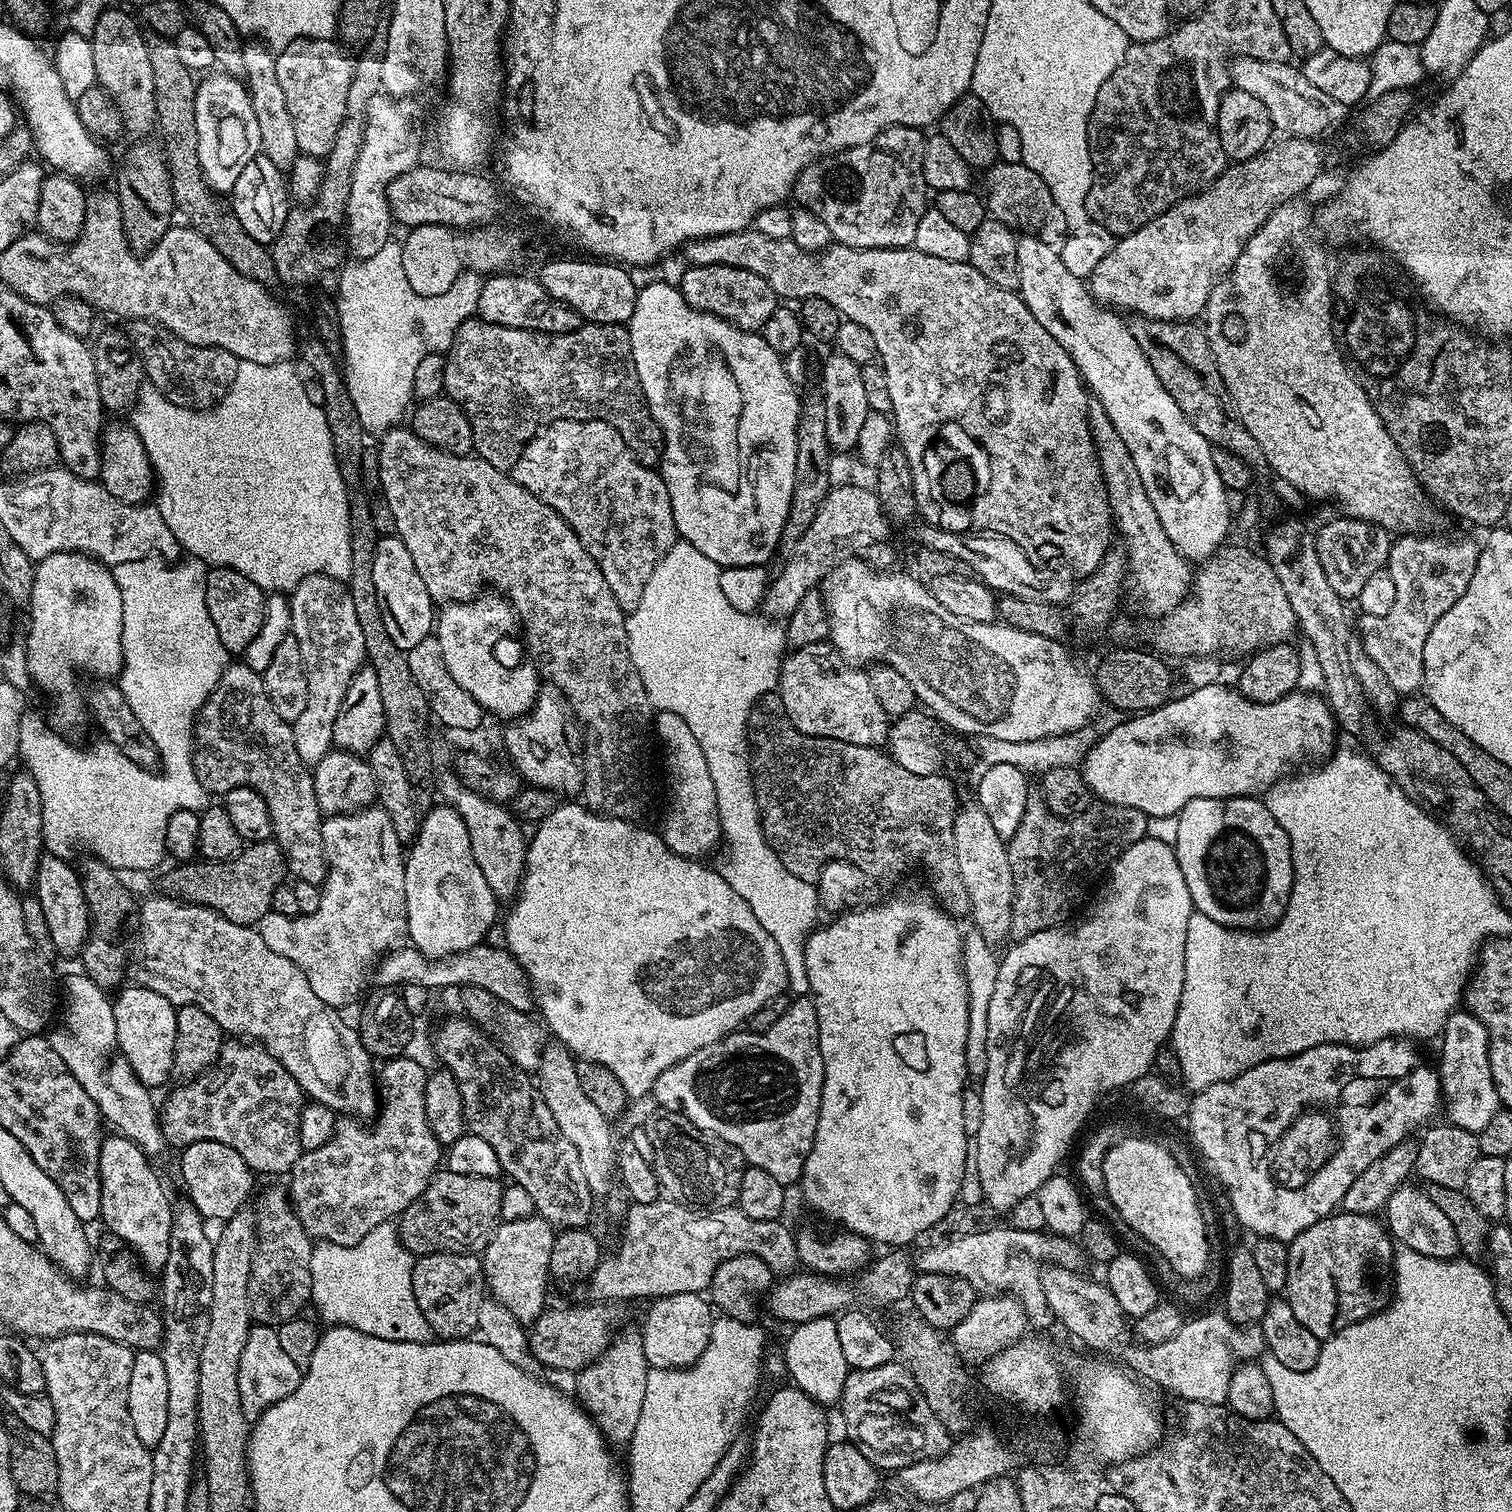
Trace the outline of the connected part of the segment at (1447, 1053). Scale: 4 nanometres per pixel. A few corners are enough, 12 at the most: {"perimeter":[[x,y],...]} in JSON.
{"perimeter":[[1457,1010],[1439,1037],[1447,1123],[1479,1134],[1502,1105],[1488,1031]]}

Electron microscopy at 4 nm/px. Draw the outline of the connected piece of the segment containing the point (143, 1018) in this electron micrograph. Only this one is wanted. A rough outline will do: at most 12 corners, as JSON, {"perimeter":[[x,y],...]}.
{"perimeter":[[143,986],[112,1000],[118,1046],[149,1090],[173,1079],[176,1009]]}

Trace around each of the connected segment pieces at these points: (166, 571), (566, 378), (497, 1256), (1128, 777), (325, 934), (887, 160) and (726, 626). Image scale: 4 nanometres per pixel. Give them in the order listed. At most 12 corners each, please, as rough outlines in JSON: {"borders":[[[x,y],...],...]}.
{"borders":[[[112,568],[118,683],[164,772],[75,748],[34,710],[18,756],[43,844],[121,873],[199,813],[196,713],[230,653],[206,568]],[[462,322],[444,364],[472,447],[515,469],[556,420],[604,420],[642,466],[664,435],[604,396],[616,324]],[[497,1224],[482,1253],[491,1299],[525,1326],[546,1310],[552,1225]],[[1221,682],[1104,732],[1093,797],[1172,818],[1333,751],[1323,695]],[[379,806],[329,815],[309,916],[262,942],[340,1010],[408,931],[406,848]],[[887,128],[794,185],[832,239],[911,248],[925,133]],[[677,542],[626,616],[653,709],[749,719],[752,628]]]}

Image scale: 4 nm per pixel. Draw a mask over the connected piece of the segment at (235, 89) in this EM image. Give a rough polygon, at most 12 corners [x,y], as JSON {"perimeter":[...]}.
{"perimeter":[[221,70],[196,86],[198,162],[231,193],[262,152],[245,81]]}

